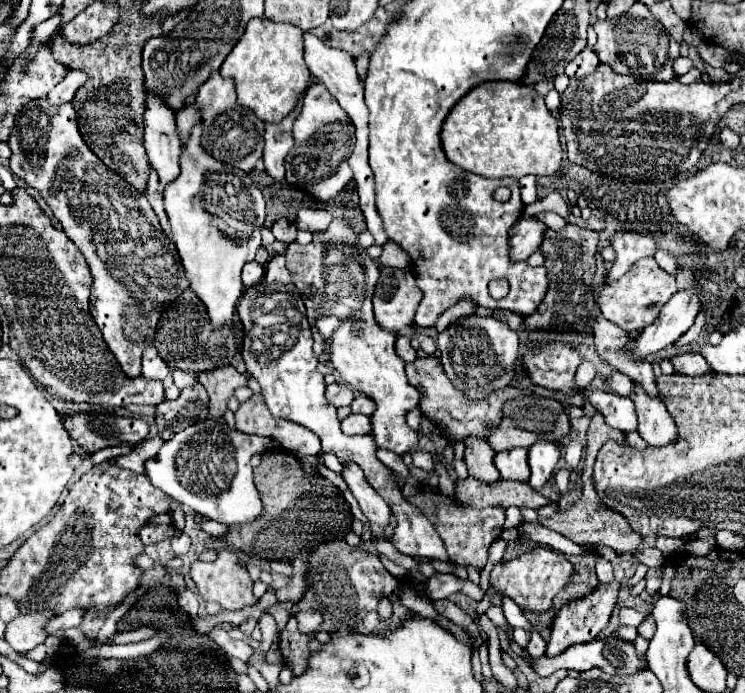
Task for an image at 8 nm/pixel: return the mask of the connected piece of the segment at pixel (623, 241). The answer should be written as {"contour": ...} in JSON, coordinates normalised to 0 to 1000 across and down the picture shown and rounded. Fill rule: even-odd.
{"contour":[[[835,333],[827,336],[827,342],[821,345],[821,356],[827,359],[821,403],[830,403],[835,394],[840,394],[846,382],[851,382],[859,371],[878,368],[881,362],[881,351],[872,348],[870,342],[854,339],[854,336],[835,336]]]}

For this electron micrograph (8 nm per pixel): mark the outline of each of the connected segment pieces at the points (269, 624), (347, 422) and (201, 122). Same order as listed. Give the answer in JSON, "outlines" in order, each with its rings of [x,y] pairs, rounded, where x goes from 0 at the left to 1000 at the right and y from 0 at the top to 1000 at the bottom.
{"outlines":[[[[354,885],[349,890],[346,900],[352,912],[352,924],[350,931],[340,935],[340,938],[357,942],[366,929],[373,926],[373,911],[370,911],[373,902],[370,902],[370,896],[368,896],[368,890],[362,885]]],[[[467,599],[459,608],[459,622],[464,628],[497,628],[499,625],[499,608],[491,599]]],[[[295,105],[287,108],[282,120],[274,120],[266,128],[260,149],[250,152],[244,160],[236,163],[236,183],[244,209],[255,201],[255,189],[260,180],[271,186],[271,212],[279,218],[279,224],[290,227],[303,238],[336,250],[344,241],[346,229],[352,227],[354,177],[336,157],[317,149],[314,120],[309,114],[301,114]]]]}

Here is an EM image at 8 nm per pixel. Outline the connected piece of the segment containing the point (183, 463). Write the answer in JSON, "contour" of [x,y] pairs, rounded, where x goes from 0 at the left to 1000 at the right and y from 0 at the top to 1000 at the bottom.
{"contour":[[[274,605],[223,636],[217,648],[193,668],[193,683],[207,703],[266,743],[301,758],[328,758],[354,740],[349,711],[341,700],[336,659],[362,645],[362,631],[330,628],[309,619],[298,605]]]}

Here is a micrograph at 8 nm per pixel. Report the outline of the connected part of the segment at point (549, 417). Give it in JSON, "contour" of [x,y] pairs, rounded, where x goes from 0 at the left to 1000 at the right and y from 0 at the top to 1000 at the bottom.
{"contour":[[[698,576],[690,582],[679,582],[679,596],[674,610],[668,613],[666,622],[658,625],[655,639],[663,645],[663,651],[679,651],[679,648],[693,648],[703,645],[711,648],[717,639],[725,636],[738,636],[738,639],[752,639],[757,628],[765,628],[765,605],[760,596],[754,596],[754,584],[744,576]]]}

